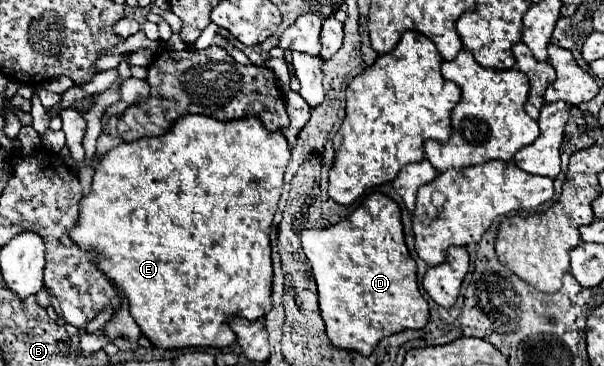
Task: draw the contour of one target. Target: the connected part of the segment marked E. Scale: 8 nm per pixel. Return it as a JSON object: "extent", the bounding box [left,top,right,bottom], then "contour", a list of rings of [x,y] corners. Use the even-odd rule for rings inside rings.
{"extent":[69,116,291,350],"contour":[[[183,116],[183,120],[175,122],[175,128],[163,136],[141,138],[135,142],[123,142],[109,150],[95,168],[91,192],[79,202],[79,218],[77,226],[69,230],[69,238],[87,252],[97,252],[97,268],[113,282],[117,290],[127,296],[129,312],[141,328],[141,334],[151,340],[153,346],[163,350],[173,348],[227,348],[235,344],[235,332],[229,328],[229,318],[239,316],[247,320],[263,318],[271,308],[271,286],[273,286],[273,264],[271,264],[271,222],[277,210],[277,202],[281,198],[283,174],[291,156],[291,148],[281,132],[267,132],[259,120],[233,120],[231,124],[223,124],[211,120],[207,116]]]}

